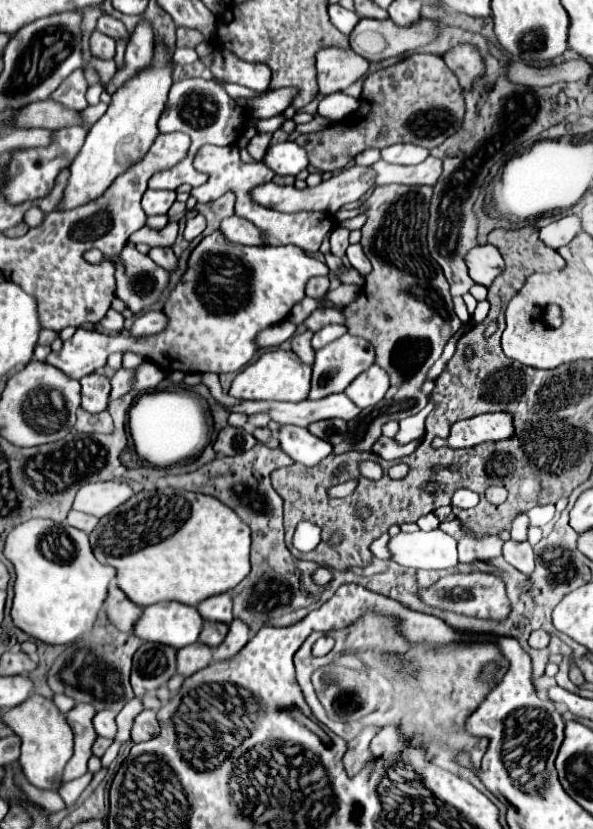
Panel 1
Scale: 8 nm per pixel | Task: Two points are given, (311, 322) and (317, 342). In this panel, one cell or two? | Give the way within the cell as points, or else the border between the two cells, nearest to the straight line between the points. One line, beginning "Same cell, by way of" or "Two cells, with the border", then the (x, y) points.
Two cells, with the border (313, 332), (319, 331), (320, 329), (323, 329), (325, 326), (331, 324), (345, 326)

